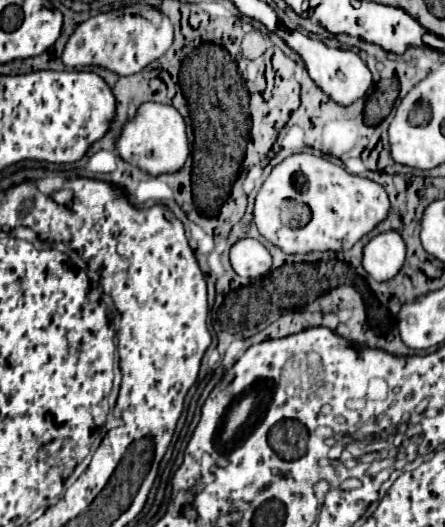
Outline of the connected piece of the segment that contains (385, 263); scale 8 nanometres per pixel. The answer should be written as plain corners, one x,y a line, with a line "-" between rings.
388,231
370,239
364,247
362,265
376,281
390,281
404,265
406,245
396,231

